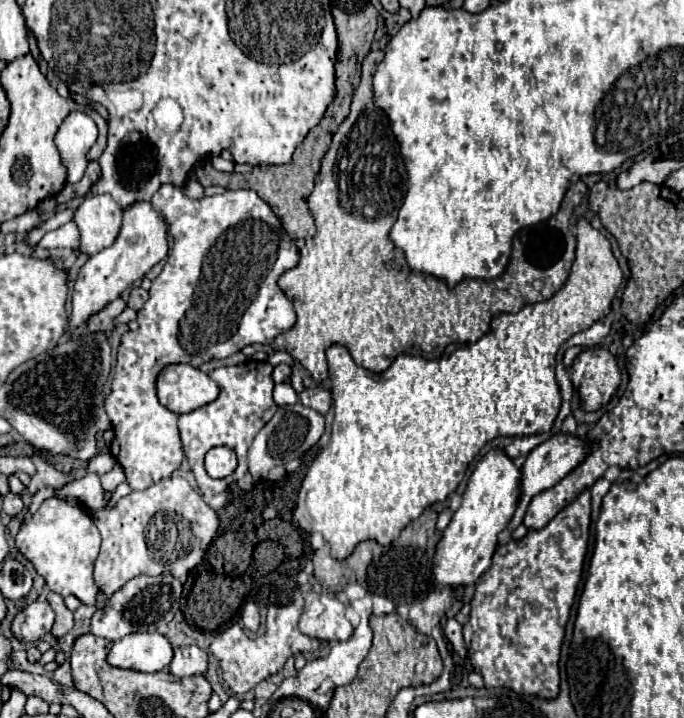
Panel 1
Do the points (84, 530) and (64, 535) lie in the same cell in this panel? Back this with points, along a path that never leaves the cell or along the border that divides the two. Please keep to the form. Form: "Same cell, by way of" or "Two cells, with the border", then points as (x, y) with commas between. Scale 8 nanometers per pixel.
Same cell, by way of (74, 531)

